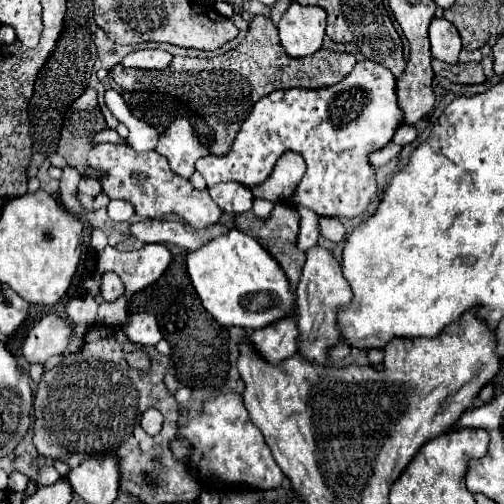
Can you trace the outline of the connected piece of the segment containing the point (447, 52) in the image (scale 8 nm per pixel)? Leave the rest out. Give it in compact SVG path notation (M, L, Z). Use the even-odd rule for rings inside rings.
M433 19L429 27L429 39L431 39L431 55L445 63L457 63L459 51L461 51L461 39L455 31L453 23L447 23L447 19Z

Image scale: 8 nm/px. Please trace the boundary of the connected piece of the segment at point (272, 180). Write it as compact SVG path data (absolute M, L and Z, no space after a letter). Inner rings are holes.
M287 151L275 163L271 177L265 183L261 183L259 187L251 189L253 197L265 197L271 201L285 201L295 191L303 173L305 173L303 155L299 155L295 151Z

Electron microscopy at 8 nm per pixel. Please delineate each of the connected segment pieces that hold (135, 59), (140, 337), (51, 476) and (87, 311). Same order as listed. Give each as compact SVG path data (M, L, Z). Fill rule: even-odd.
M141 49L133 51L123 57L123 67L135 67L135 69L165 69L171 61L171 53L161 49Z
M151 311L133 313L129 321L123 325L123 329L127 337L137 345L157 345L163 339L157 317Z
M41 467L39 469L39 475L37 475L37 483L39 485L49 485L49 483L55 483L61 475L55 471L55 467Z
M75 297L67 305L67 317L71 323L95 323L99 303L93 297Z

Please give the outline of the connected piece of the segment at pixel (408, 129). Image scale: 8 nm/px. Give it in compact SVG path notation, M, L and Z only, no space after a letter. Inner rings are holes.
M405 123L403 127L399 127L399 129L395 131L395 135L393 135L393 141L395 141L395 143L399 143L399 145L407 145L407 143L411 143L415 137L417 137L417 131L415 131L415 127Z

